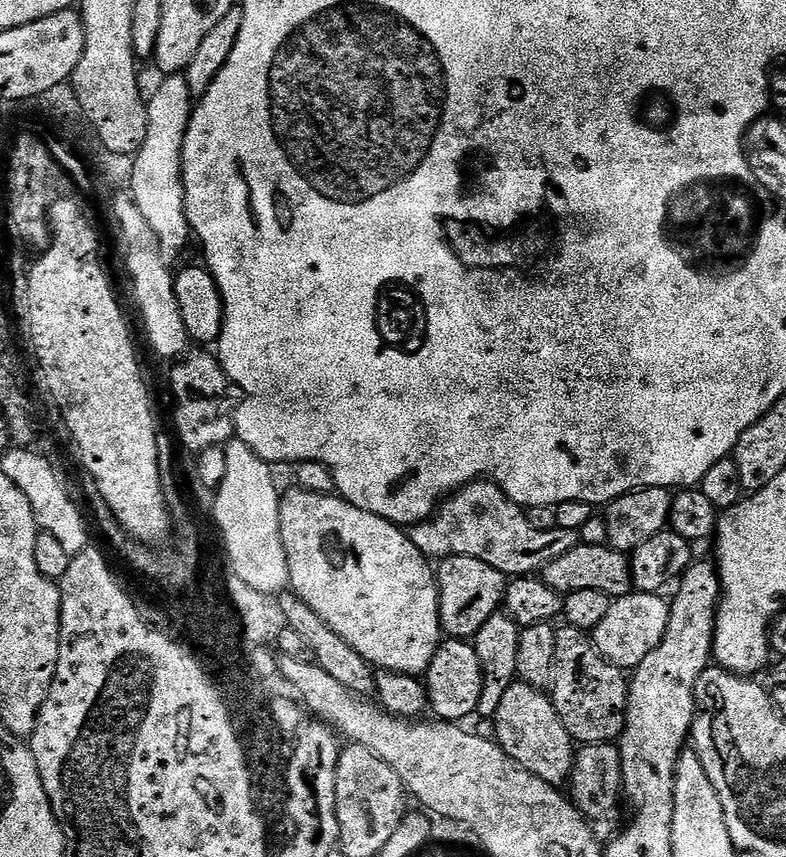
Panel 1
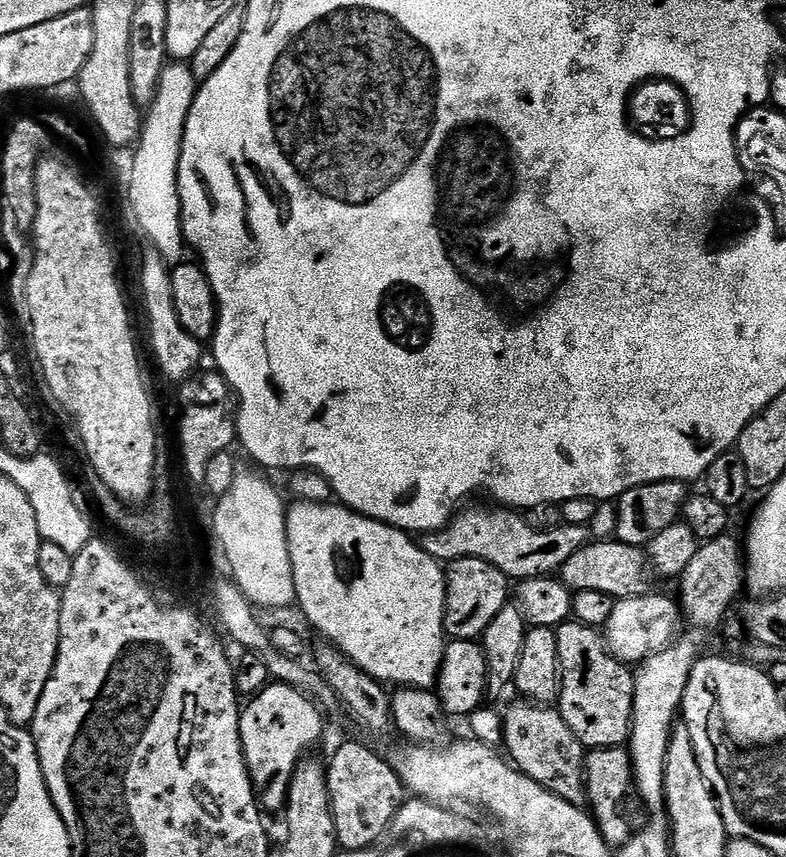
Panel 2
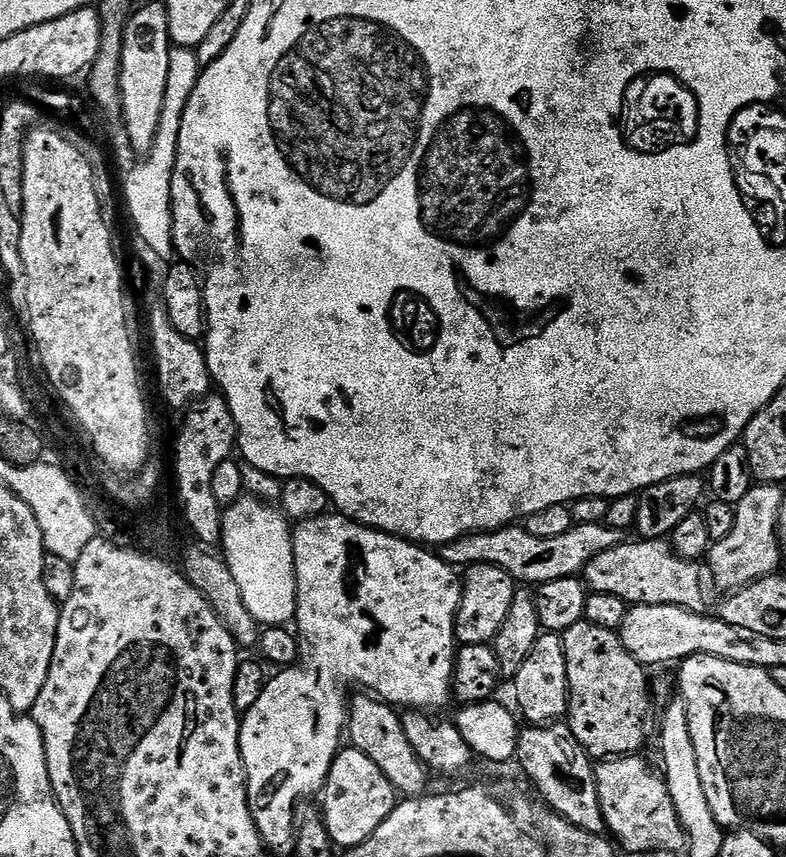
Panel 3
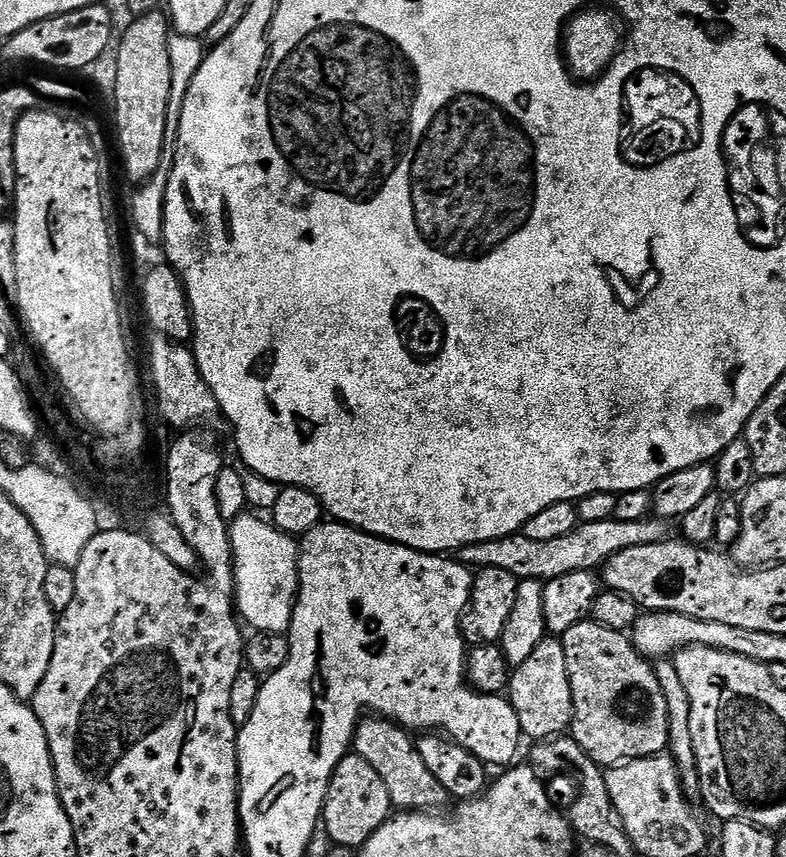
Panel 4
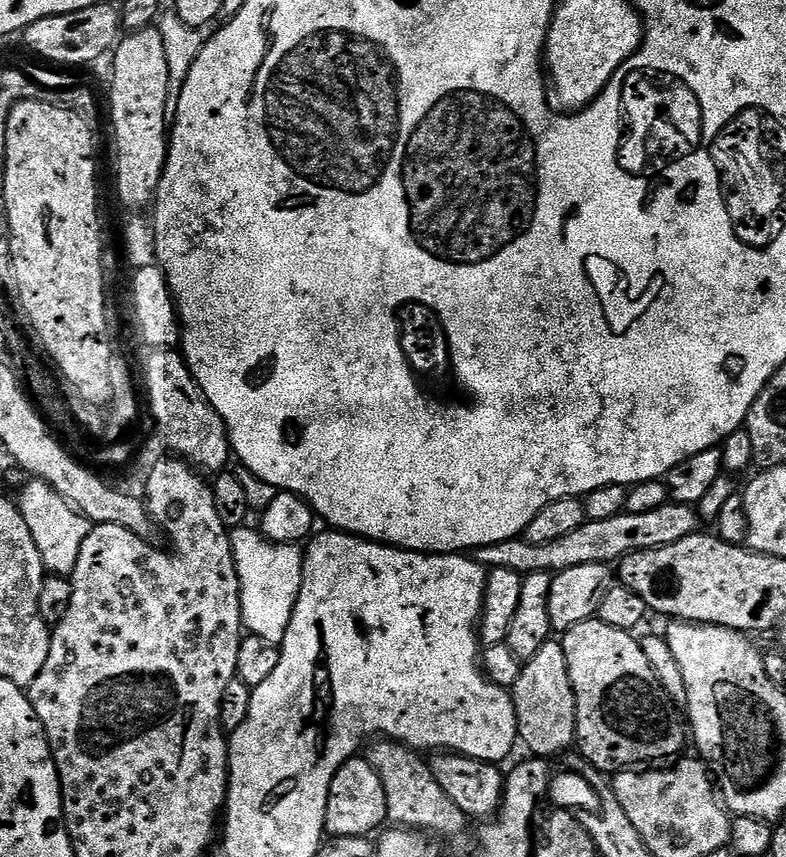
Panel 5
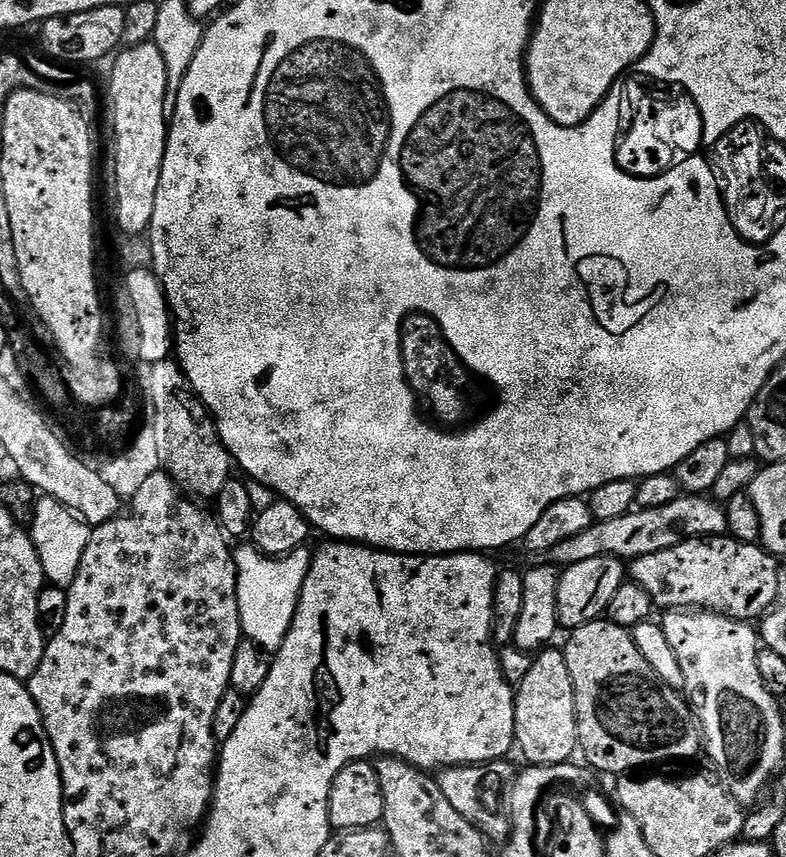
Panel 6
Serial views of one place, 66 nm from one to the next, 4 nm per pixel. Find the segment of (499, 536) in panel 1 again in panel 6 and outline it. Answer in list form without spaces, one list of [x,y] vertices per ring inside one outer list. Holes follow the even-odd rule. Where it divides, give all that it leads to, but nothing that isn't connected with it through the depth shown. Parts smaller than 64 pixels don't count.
[[[682,494],[666,506],[640,508],[622,514],[622,518],[610,518],[610,522],[594,522],[590,530],[582,530],[575,538],[566,538],[550,553],[551,563],[567,566],[574,562],[587,562],[589,558],[616,556],[625,562],[642,558],[646,554],[658,554],[658,550],[670,550],[678,542],[699,536],[722,536],[728,532],[728,514],[723,503],[704,494]]]

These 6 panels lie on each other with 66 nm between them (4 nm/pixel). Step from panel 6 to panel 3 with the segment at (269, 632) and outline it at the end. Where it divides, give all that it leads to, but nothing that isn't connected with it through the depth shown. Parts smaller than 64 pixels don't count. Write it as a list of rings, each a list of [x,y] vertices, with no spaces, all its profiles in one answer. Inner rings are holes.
[[[248,494],[223,509],[220,522],[220,540],[224,544],[222,559],[230,574],[234,574],[234,582],[238,582],[238,590],[242,590],[242,602],[257,625],[288,626],[296,618],[293,529],[284,513],[273,505],[272,508]]]

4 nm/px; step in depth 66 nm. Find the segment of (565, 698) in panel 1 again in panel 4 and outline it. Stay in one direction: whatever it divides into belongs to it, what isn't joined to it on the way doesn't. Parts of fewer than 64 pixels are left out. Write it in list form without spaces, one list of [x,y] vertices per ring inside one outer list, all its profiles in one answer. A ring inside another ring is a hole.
[[[591,618],[570,626],[562,639],[574,698],[572,739],[601,766],[661,755],[668,747],[670,716],[655,667],[625,633],[606,630],[606,626]]]

